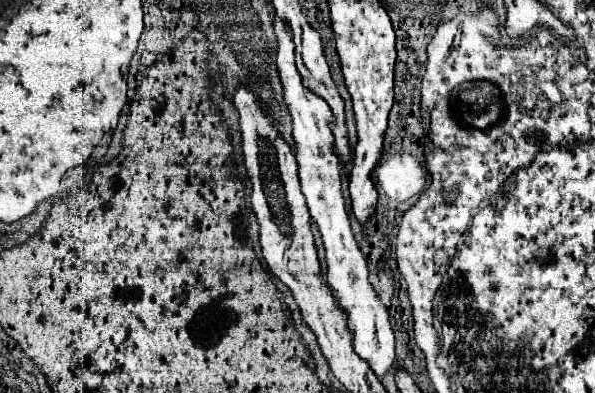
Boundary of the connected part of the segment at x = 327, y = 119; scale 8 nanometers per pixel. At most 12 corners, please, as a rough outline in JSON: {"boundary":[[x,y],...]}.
{"boundary":[[276,17],[300,187],[326,247],[326,283],[358,357],[394,361],[388,309],[350,231],[332,111],[302,85]]}

